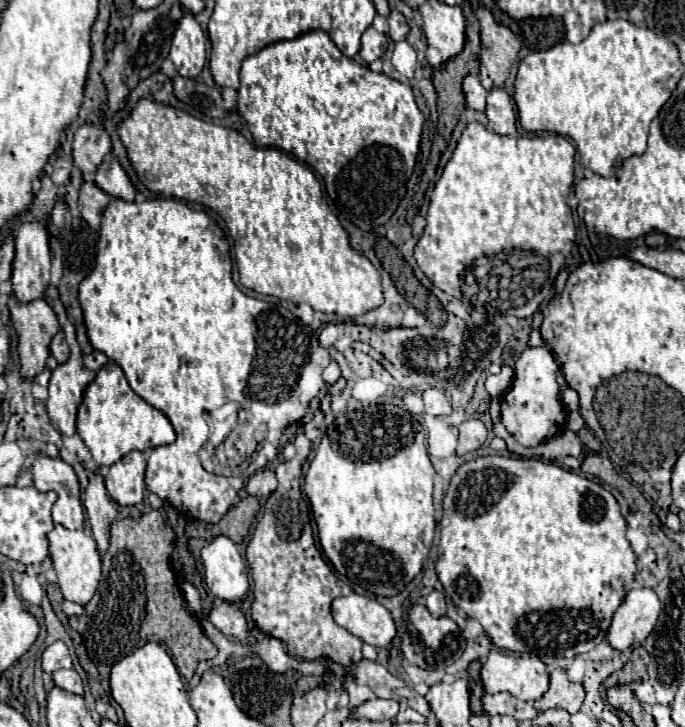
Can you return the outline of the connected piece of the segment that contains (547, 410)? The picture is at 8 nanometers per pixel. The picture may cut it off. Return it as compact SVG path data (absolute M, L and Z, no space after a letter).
M528 346L516 360L514 384L502 398L502 424L522 446L538 446L540 442L564 430L566 410L558 396L556 372L558 364L552 358L550 350L544 346L538 348Z

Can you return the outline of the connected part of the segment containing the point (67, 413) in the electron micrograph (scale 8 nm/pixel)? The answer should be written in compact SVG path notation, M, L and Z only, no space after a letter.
M50 284L50 288L46 288L46 300L48 304L56 310L58 314L58 320L60 320L60 326L62 326L62 332L66 334L66 342L70 346L70 358L64 362L64 364L58 364L54 370L52 370L52 378L50 378L50 386L48 386L48 392L50 392L50 398L48 398L48 414L52 418L52 424L56 424L56 428L64 434L64 436L74 436L76 434L76 416L78 416L78 408L82 404L82 396L84 396L84 390L86 386L94 380L94 372L88 370L82 362L82 352L80 352L80 346L76 342L76 330L74 326L70 324L64 308L62 308L62 302L60 302L60 296L58 296L58 288Z

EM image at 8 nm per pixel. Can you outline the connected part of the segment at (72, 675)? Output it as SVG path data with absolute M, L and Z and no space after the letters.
M56 670L52 674L52 680L56 686L72 692L72 694L84 694L84 688L82 688L82 678L78 676L76 670Z

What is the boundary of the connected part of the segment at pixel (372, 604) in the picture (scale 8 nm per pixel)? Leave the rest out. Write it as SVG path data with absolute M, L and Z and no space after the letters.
M340 596L332 602L332 616L336 624L374 648L390 644L396 636L396 624L390 610L372 596Z

